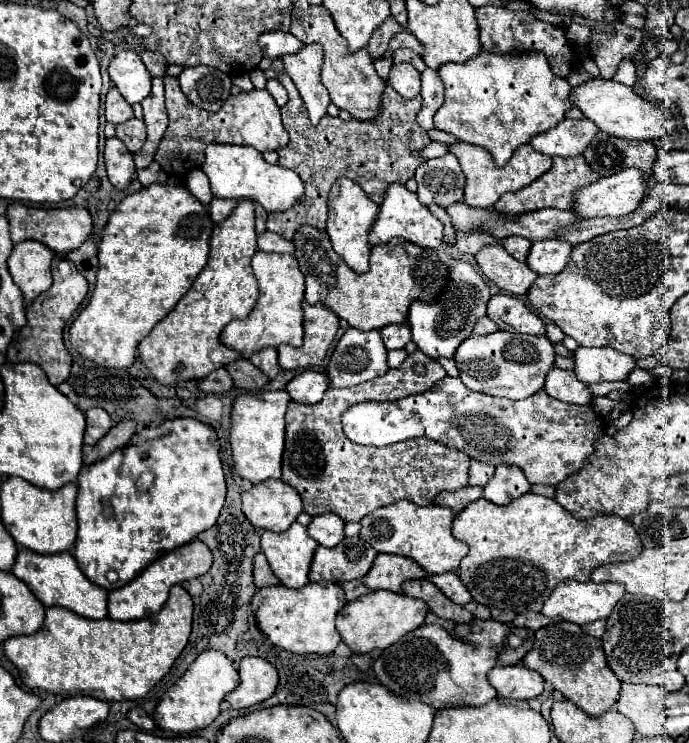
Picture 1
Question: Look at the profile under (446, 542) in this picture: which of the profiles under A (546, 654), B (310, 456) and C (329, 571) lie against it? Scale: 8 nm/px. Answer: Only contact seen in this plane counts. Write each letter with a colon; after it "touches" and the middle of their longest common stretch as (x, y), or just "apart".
A: apart
B: touches (395, 502)
C: touches (369, 544)

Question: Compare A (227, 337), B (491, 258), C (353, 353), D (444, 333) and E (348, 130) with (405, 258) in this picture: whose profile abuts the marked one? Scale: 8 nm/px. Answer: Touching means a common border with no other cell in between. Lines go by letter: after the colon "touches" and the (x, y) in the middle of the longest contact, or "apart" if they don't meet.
A: touches (303, 275)
B: apart
C: touches (362, 330)
D: touches (433, 301)
E: touches (310, 225)

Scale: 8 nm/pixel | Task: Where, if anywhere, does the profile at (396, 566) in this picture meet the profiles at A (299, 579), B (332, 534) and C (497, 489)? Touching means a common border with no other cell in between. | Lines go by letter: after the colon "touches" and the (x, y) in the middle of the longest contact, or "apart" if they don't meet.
A: apart
B: apart
C: apart

